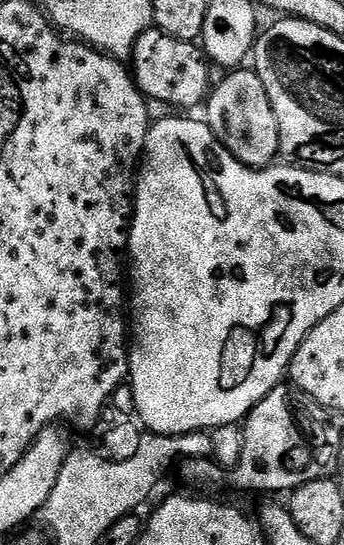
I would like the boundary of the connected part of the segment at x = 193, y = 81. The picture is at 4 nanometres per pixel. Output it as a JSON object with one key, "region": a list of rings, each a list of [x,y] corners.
{"region":[[[158,27],[146,29],[136,39],[129,65],[133,70],[135,84],[144,97],[152,102],[160,101],[163,105],[176,105],[179,108],[176,110],[179,111],[191,111],[187,109],[194,105],[202,106],[212,84],[211,77],[207,74],[209,61],[202,48],[193,41],[173,39]]]}

